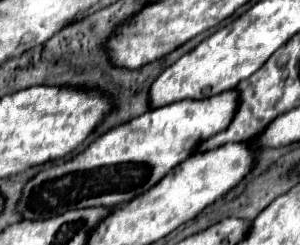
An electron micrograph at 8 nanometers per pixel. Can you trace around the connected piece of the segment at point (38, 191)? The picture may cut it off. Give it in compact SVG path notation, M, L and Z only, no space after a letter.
M226 90L202 100L182 100L148 110L146 114L120 124L92 142L72 160L38 172L22 192L18 212L26 220L44 220L56 214L86 208L108 206L120 208L148 188L156 186L170 170L190 158L202 140L226 130L240 106L240 92Z

